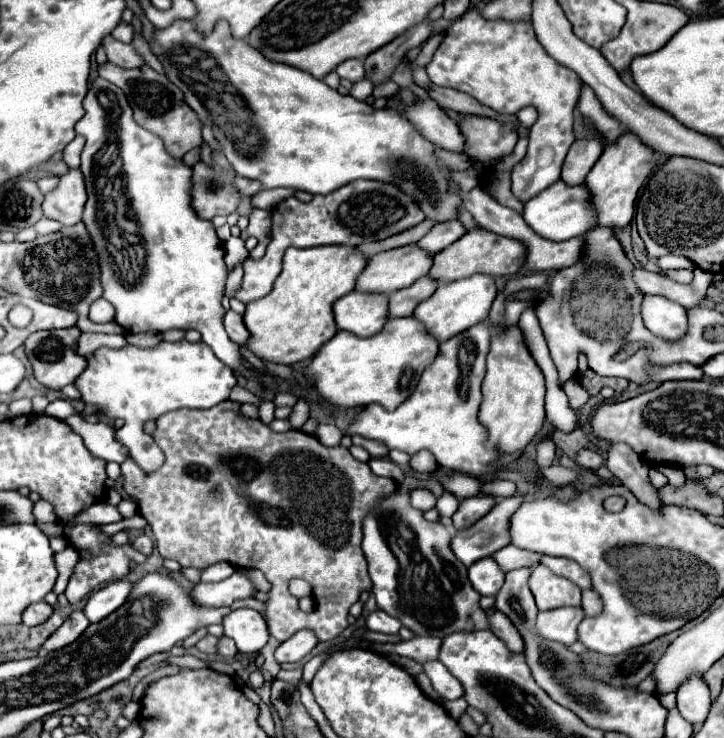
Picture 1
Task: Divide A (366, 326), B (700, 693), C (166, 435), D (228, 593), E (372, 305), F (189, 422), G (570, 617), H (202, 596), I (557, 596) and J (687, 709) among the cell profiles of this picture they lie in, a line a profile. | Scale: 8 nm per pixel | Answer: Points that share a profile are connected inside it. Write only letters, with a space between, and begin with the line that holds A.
A E
B J
C F
D H
G
I

